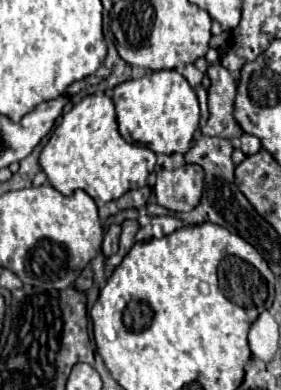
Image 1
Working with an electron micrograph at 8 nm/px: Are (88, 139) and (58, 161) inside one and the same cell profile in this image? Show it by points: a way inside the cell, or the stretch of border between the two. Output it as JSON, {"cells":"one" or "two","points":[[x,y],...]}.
{"cells":"one","points":[[75,152]]}

